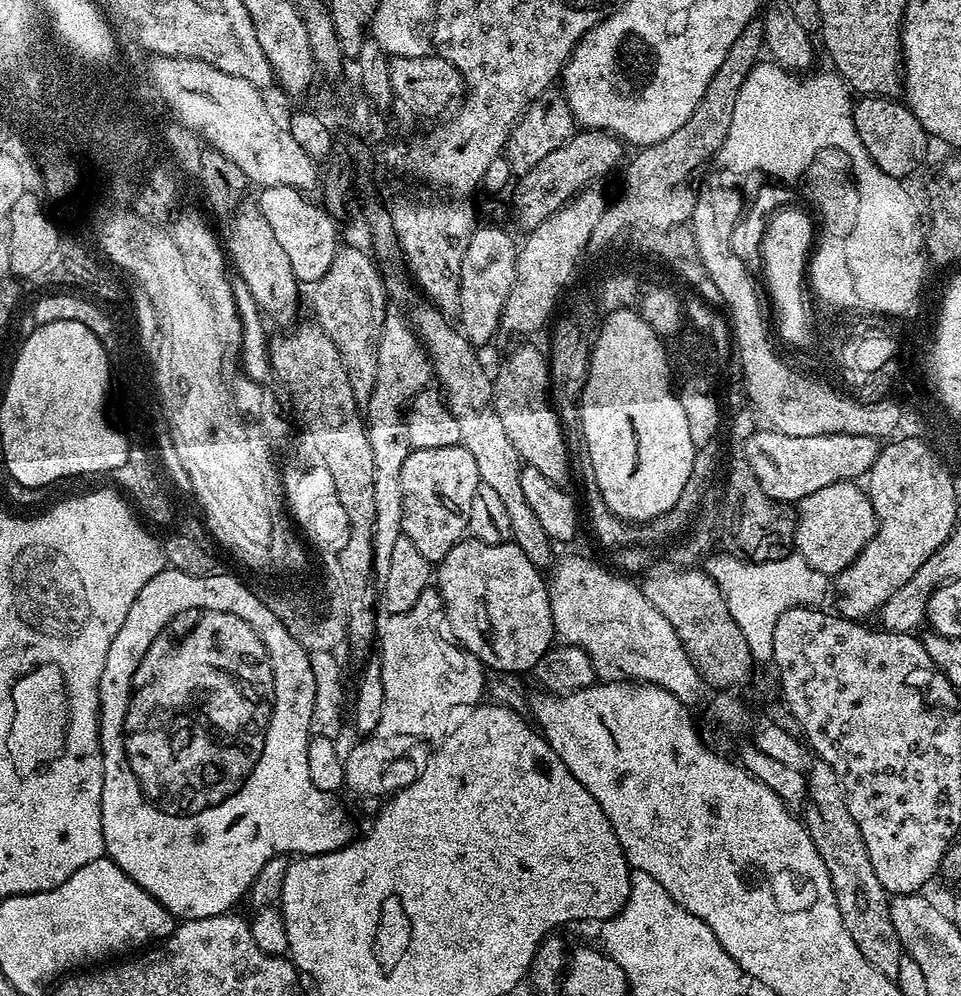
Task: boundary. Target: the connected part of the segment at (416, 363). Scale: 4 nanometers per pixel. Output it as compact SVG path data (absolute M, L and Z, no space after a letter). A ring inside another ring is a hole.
M389 314L382 326L378 345L378 374L373 394L366 405L366 427L370 450L374 450L374 530L372 531L372 571L382 578L390 570L394 542L404 534L402 530L402 462L410 451L404 434L402 409L433 379L432 362L424 350L412 325L396 314Z

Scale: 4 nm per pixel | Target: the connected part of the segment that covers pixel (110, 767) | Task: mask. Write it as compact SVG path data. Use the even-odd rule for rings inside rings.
M165 567L163 572L159 572L154 578L150 578L150 582L146 582L146 586L142 586L138 598L134 598L134 606L130 606L130 614L126 614L126 622L122 622L122 630L118 630L118 634L114 634L114 642L110 642L110 654L106 654L106 666L102 666L102 678L100 679L100 753L104 759L104 781L102 782L102 838L104 839L104 851L107 859L114 861L126 875L134 878L134 882L138 882L138 886L142 886L142 890L146 890L146 894L150 894L162 906L166 906L168 913L173 918L179 918L181 921L201 920L202 918L231 913L235 909L232 907L240 899L242 901L245 899L249 888L258 878L258 872L262 870L262 866L270 858L274 858L275 855L317 856L323 852L333 852L339 848L344 848L346 845L351 844L354 839L352 820L348 817L347 810L340 805L339 799L341 797L335 792L318 790L318 786L314 786L314 782L310 782L310 765L306 762L306 750L310 739L310 714L314 710L314 670L310 670L309 652L290 636L289 631L267 609L259 595L256 597L242 581L235 580L232 576L220 575L191 576L180 572L176 568Z

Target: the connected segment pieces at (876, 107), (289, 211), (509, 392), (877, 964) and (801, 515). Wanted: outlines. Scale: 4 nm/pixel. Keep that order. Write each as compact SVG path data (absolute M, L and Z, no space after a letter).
M861 95L852 105L852 117L854 130L858 130L858 138L862 138L862 146L866 146L871 163L899 181L919 170L928 152L930 137L907 103L887 96Z
M274 186L264 188L258 196L258 203L262 210L262 218L270 222L270 230L278 237L282 251L290 258L290 266L294 266L297 281L304 286L315 285L316 281L330 270L330 262L334 262L336 253L341 247L338 221L332 217L314 199L307 200L305 193L290 186Z
M532 342L517 343L520 345L505 358L504 365L494 372L492 401L510 442L514 442L514 450L518 450L521 461L527 467L540 471L542 478L550 478L550 482L564 486L568 480L565 425L550 403L547 355L528 343Z
M819 758L813 761L813 764L811 761L806 768L808 805L802 812L803 823L822 862L826 862L826 870L830 874L830 882L838 898L838 914L842 914L842 922L850 938L854 938L854 946L862 950L862 958L866 958L870 966L882 970L882 974L895 978L899 970L902 949L890 920L889 893L884 891L882 882L878 882L874 866L870 866L870 854L866 854L862 830L858 830L858 822L854 822L854 817L850 815L850 810L846 806L844 788L840 785L838 774L834 774L834 770L826 761Z
M839 480L802 498L798 502L795 518L795 551L806 558L806 562L810 562L814 570L822 570L822 574L830 578L846 570L846 566L850 566L850 562L858 558L866 542L870 542L876 533L877 519L867 491L851 480Z

